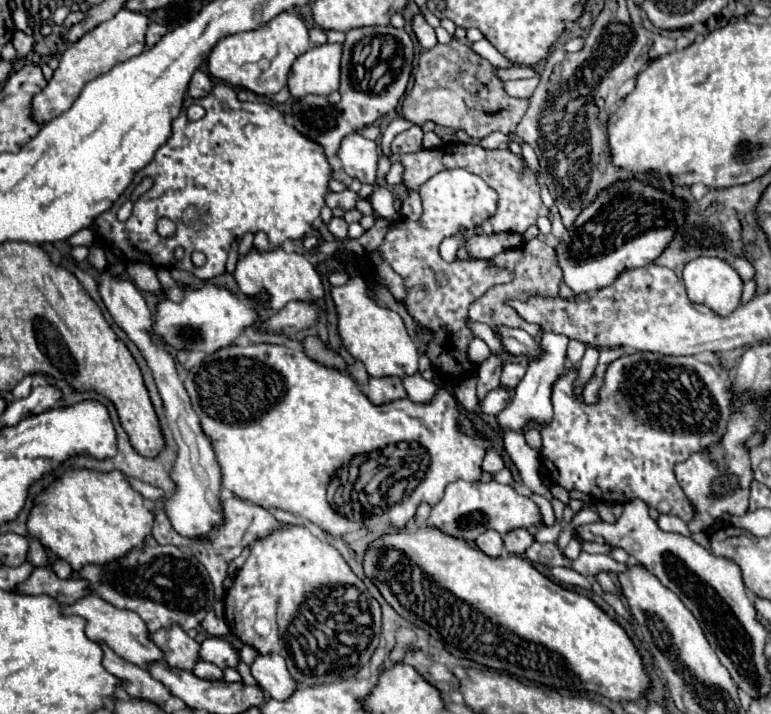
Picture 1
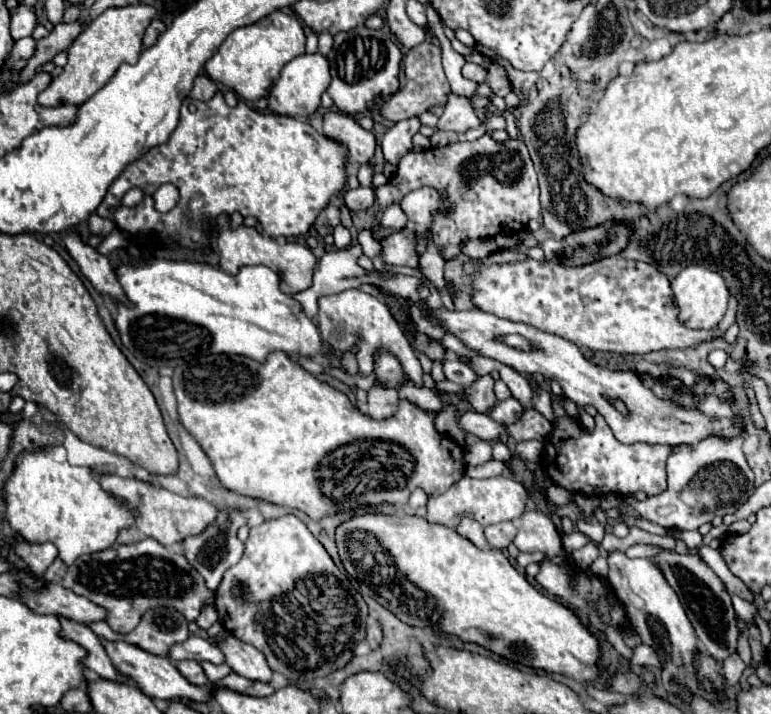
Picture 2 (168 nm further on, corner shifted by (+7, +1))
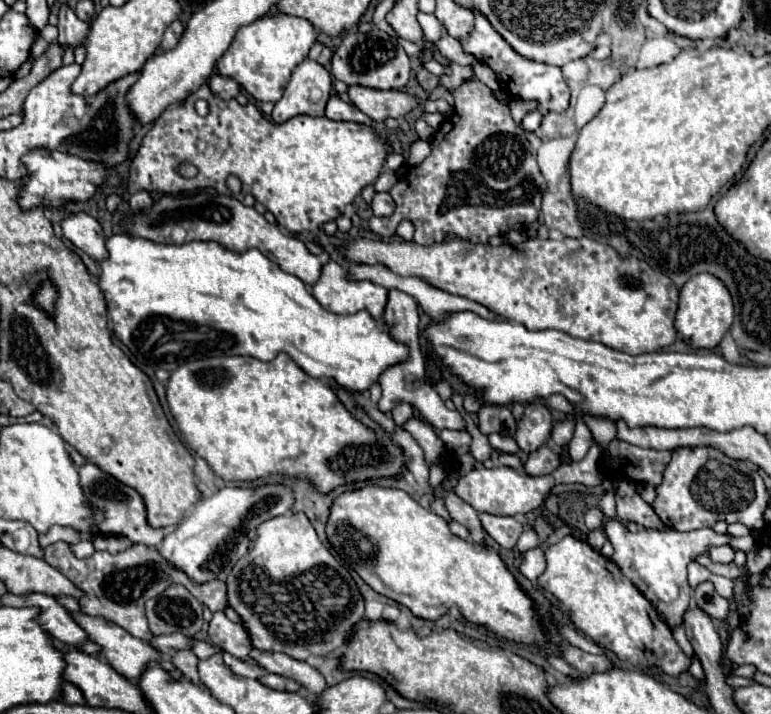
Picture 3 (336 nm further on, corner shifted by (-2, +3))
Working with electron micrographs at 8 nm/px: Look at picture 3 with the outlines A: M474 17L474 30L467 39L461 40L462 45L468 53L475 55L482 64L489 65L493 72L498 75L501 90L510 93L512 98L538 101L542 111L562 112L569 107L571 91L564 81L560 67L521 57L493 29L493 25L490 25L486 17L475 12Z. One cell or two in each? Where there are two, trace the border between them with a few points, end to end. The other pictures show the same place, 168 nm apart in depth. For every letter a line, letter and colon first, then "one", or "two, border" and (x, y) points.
A: one

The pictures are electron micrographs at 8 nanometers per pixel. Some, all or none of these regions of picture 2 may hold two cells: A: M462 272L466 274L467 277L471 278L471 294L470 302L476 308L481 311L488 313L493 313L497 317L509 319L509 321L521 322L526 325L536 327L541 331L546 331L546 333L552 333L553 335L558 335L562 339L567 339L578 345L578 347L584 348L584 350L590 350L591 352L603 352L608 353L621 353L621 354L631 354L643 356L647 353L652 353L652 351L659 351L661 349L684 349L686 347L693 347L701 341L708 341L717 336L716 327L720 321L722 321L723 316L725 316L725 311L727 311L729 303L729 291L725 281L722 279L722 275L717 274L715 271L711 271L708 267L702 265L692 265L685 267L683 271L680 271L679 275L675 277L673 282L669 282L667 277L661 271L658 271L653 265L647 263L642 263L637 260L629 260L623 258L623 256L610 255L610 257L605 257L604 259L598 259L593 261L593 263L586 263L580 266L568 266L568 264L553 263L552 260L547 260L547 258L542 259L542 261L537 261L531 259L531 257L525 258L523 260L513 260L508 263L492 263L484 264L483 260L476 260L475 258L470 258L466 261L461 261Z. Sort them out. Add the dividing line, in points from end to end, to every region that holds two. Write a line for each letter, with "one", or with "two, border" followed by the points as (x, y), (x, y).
A: two, border (670, 282), (673, 300), (677, 307), (678, 320), (689, 328), (715, 329)

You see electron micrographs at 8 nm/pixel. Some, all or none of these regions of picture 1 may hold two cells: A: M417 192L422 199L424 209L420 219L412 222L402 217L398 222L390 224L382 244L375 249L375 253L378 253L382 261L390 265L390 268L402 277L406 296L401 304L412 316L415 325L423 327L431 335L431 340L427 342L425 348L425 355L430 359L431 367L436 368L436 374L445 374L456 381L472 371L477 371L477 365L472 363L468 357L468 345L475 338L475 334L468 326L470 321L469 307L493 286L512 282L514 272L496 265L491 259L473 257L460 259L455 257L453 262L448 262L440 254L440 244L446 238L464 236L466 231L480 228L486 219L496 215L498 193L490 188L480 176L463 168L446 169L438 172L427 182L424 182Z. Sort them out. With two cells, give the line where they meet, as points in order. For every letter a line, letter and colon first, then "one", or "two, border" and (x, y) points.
A: one

